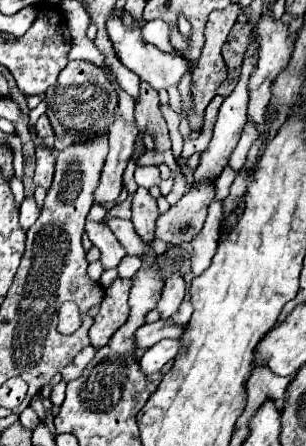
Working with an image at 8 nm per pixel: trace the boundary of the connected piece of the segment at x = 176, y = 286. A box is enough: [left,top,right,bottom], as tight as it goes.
[157,276,185,320]

